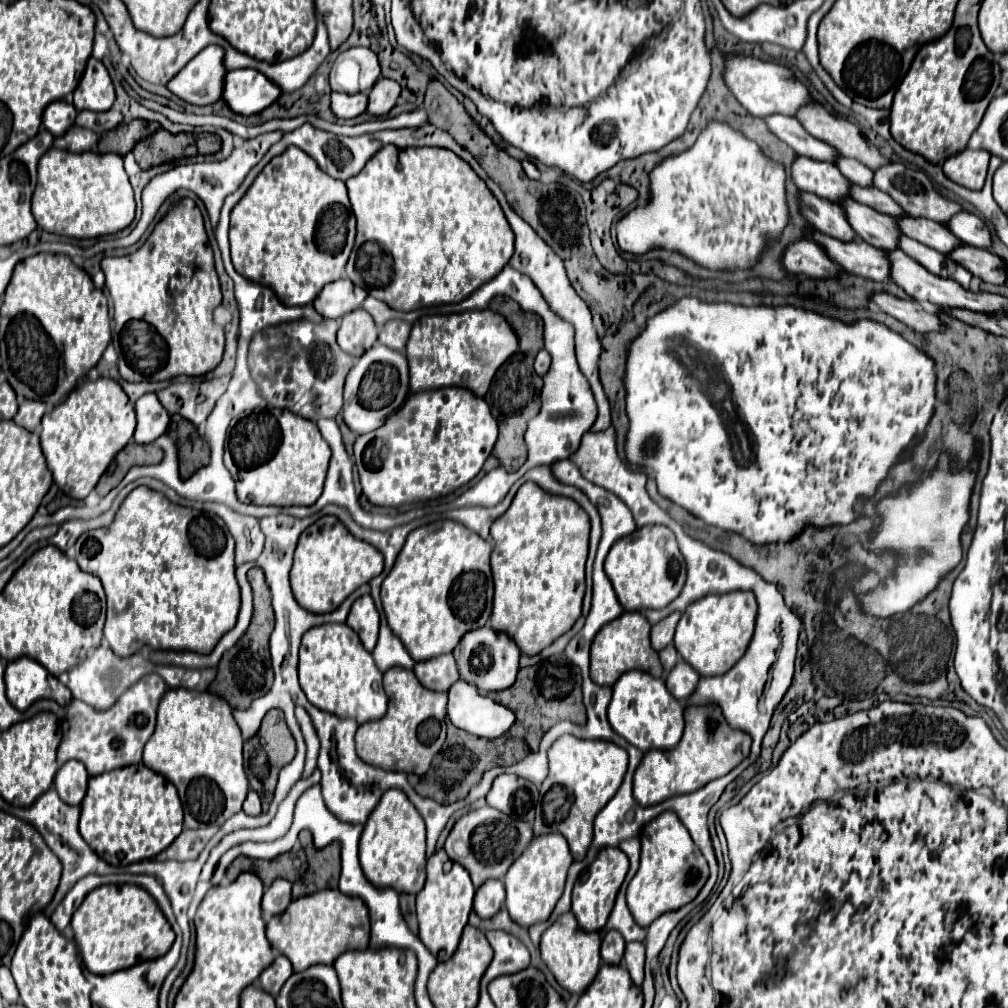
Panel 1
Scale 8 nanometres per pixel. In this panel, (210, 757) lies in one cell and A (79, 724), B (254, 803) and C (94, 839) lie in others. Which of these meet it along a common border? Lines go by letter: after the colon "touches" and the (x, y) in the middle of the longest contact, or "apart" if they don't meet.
A: touches (154, 726)
B: touches (244, 799)
C: touches (172, 785)

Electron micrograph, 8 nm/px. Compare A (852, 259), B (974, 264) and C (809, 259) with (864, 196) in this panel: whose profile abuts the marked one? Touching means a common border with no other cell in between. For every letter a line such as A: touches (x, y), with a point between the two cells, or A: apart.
A: apart
B: apart
C: apart

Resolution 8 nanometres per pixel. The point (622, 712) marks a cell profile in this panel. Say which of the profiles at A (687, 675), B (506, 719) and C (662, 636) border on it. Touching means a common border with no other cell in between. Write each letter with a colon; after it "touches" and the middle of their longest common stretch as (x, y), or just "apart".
A: touches (670, 692)
B: apart
C: apart

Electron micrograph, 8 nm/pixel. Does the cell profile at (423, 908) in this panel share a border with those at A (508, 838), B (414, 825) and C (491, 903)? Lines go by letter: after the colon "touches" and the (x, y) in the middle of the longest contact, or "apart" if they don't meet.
A: touches (461, 866)
B: touches (425, 875)
C: touches (473, 899)

